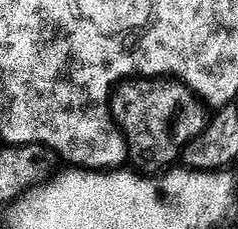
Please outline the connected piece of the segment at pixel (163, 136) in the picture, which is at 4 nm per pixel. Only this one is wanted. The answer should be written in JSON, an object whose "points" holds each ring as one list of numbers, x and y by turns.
{"points":[[142,75,137,79,121,82,113,90,110,98,110,114,126,140,129,164,143,175,158,175,177,166,182,150,206,130,206,124,211,119,211,114,201,97,195,95,184,82,166,75]]}

